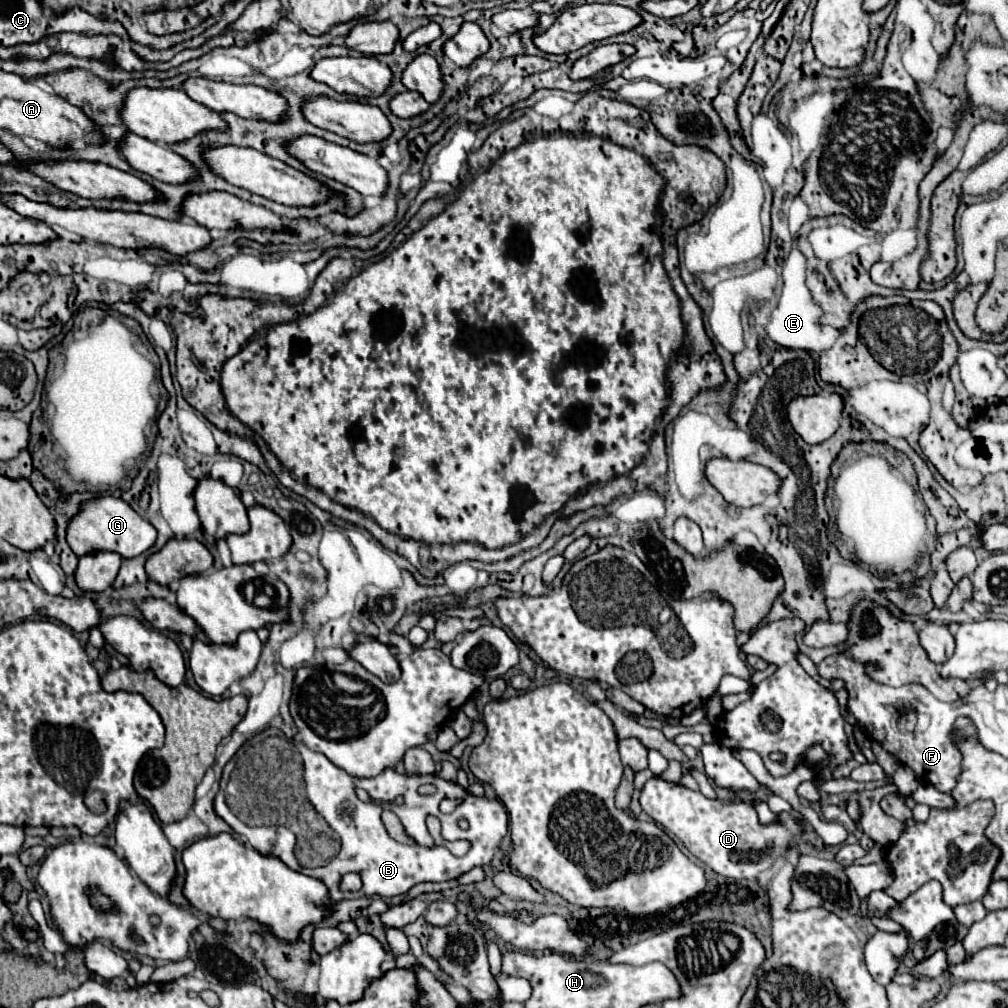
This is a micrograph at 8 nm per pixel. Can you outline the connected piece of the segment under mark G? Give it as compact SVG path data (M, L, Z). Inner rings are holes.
M99 496L83 502L67 526L67 542L77 556L95 550L111 550L123 558L133 558L145 552L155 542L155 538L157 530L147 520L143 520L125 500L113 496Z

